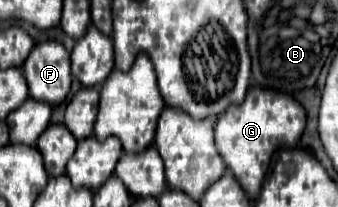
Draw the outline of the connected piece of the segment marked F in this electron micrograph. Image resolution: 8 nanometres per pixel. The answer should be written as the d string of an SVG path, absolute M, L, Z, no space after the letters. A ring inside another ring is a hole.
M42 42L34 46L22 72L28 80L32 100L58 106L70 92L70 54L60 42Z

